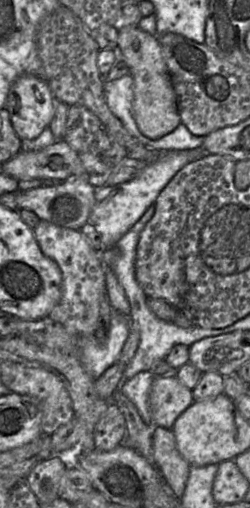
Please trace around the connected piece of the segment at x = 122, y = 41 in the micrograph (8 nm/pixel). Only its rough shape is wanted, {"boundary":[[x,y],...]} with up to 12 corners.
{"boundary":[[121,26],[133,111],[152,140],[181,123],[158,36]]}

